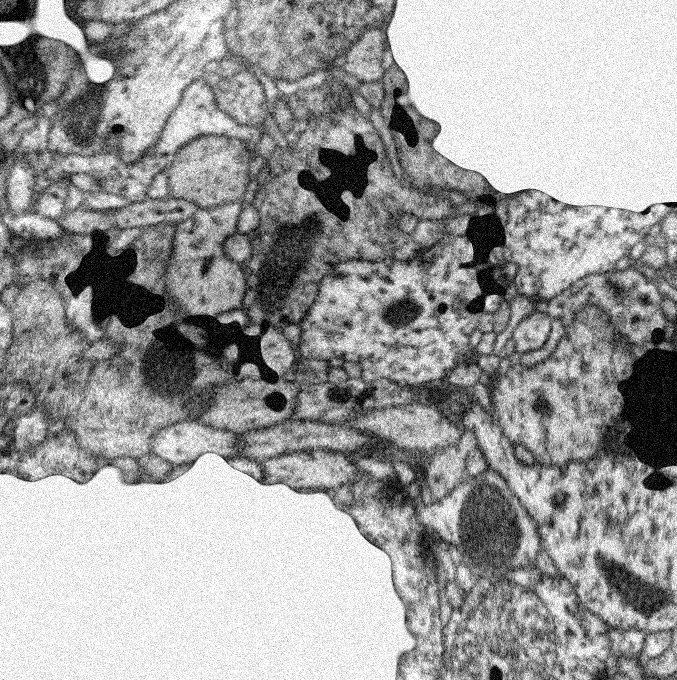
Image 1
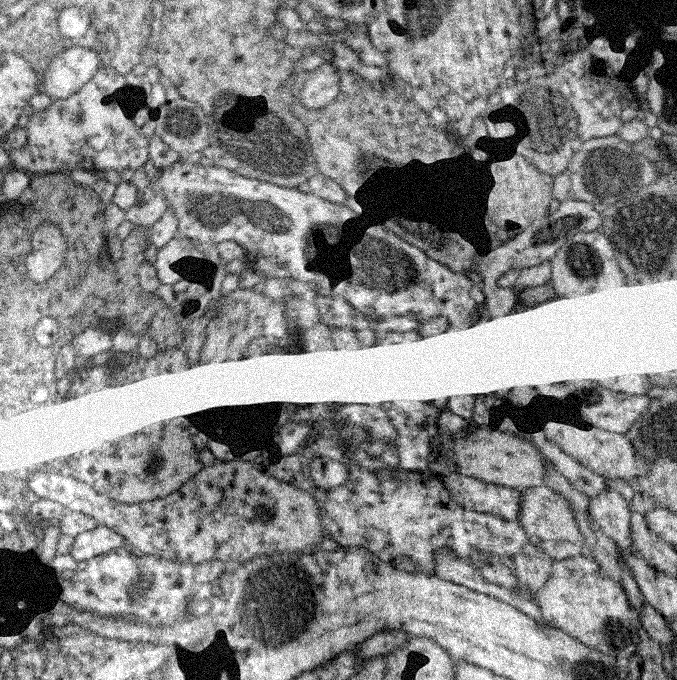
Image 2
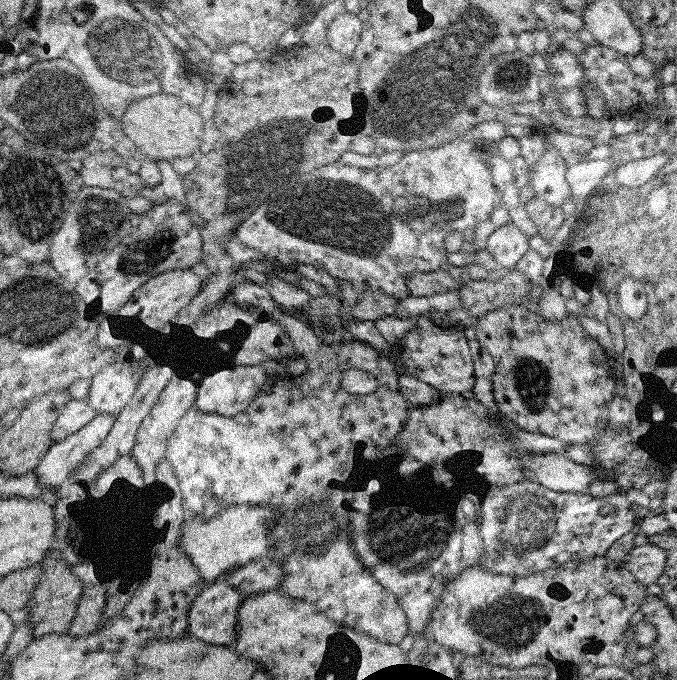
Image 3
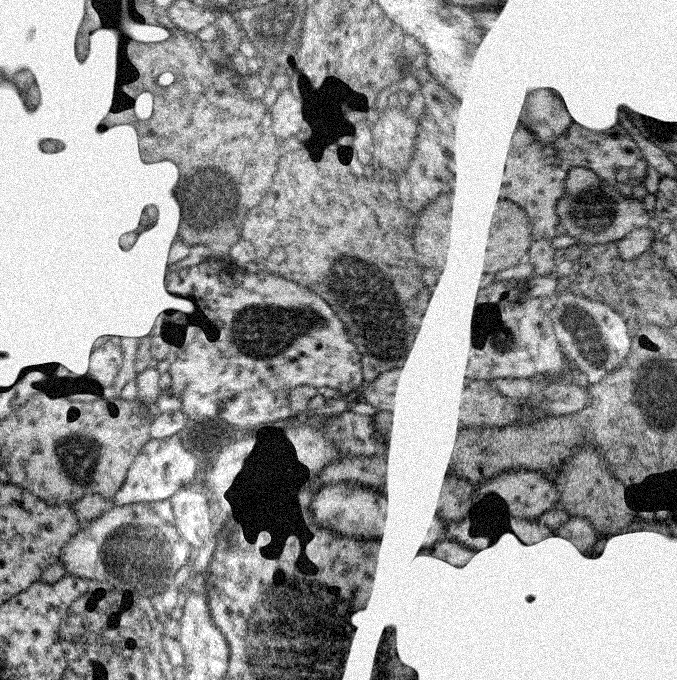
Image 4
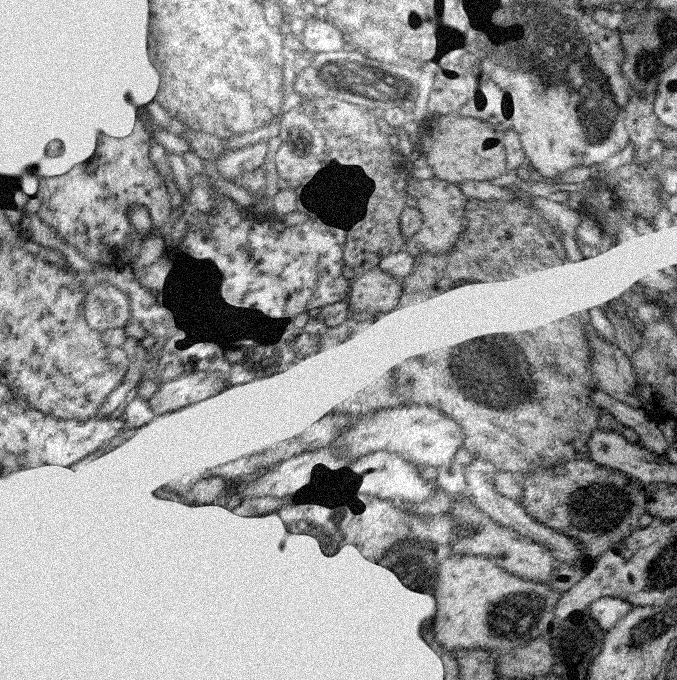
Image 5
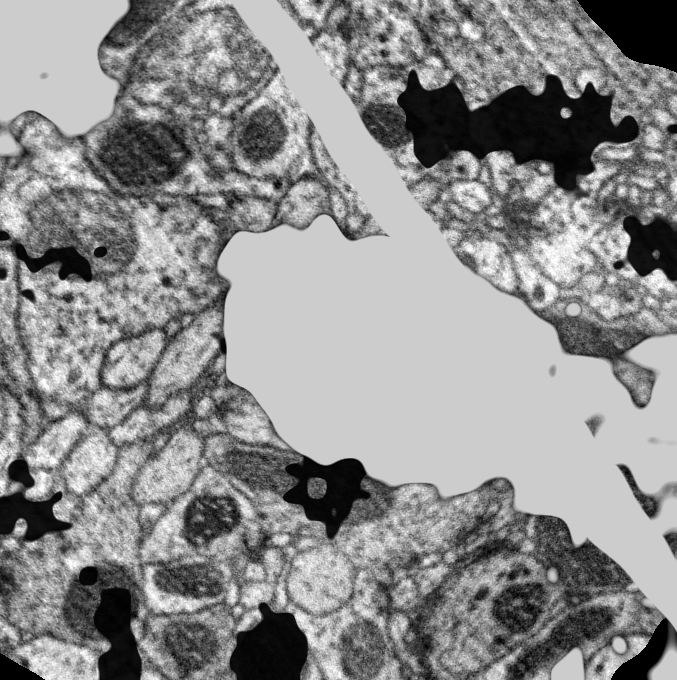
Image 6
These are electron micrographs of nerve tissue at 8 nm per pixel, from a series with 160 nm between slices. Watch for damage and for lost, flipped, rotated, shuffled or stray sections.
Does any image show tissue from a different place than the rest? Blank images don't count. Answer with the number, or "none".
none

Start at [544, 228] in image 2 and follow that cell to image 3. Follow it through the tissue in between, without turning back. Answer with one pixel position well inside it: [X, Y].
[105, 169]

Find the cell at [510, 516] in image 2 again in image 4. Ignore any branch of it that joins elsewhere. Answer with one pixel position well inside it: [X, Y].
[350, 511]

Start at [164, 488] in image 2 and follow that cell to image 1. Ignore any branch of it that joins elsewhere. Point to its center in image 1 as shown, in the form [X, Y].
[565, 404]

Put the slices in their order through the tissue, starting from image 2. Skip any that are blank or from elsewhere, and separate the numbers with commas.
2, 3, 6, 4, 1, 5

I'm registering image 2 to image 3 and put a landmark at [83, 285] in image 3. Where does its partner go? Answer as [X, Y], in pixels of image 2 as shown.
[627, 403]

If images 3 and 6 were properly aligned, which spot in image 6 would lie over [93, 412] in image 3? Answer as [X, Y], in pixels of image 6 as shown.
[42, 482]

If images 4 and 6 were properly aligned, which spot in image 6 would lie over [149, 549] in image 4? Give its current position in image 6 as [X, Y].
[260, 151]

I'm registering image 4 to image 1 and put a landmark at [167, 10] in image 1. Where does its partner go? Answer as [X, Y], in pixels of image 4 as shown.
[476, 34]

